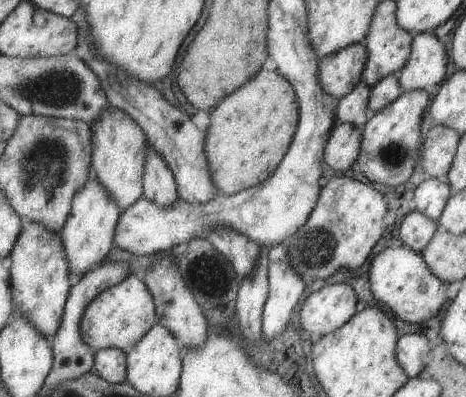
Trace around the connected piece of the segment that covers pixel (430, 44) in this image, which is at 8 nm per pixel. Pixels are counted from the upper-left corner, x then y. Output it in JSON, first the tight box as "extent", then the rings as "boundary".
{"extent":[394,31,447,92],"boundary":[[[424,31],[412,36],[408,60],[394,76],[403,92],[431,90],[444,80],[447,62],[443,41],[431,31]]]}

